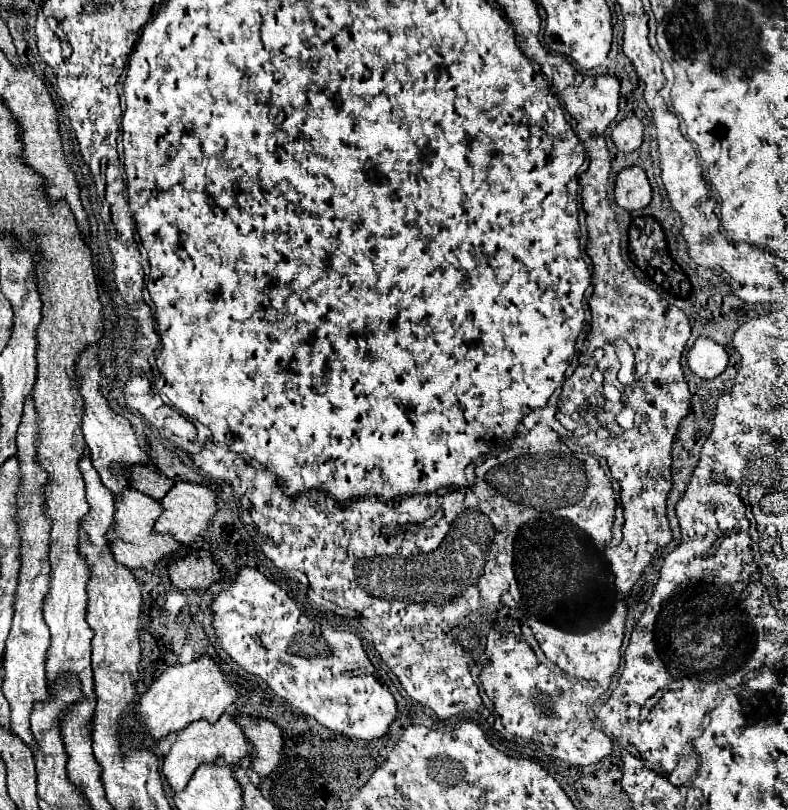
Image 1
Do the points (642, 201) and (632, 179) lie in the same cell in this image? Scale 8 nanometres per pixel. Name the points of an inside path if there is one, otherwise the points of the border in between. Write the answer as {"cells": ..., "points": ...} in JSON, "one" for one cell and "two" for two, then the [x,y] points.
{"cells":"one","points":[[638,190]]}

